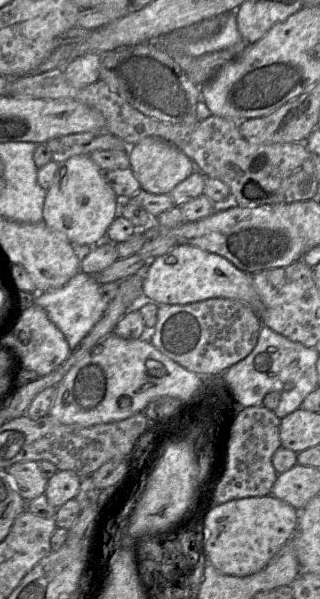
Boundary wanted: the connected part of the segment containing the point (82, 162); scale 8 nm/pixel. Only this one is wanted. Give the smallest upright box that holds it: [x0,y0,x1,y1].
[43,155,121,247]

